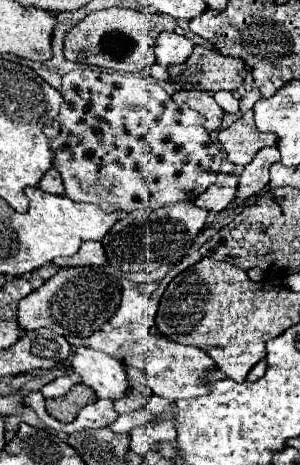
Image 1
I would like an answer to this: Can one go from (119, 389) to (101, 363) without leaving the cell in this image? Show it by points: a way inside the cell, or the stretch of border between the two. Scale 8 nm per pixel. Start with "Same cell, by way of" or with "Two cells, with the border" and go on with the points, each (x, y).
Same cell, by way of (114, 384)

